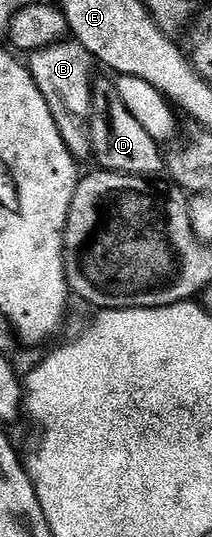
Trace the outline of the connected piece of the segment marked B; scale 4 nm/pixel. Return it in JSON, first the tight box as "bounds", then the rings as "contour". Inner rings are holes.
{"bounds":[28,41,96,161],"contour":[[[59,41],[28,55],[30,76],[36,81],[44,101],[48,101],[48,109],[52,113],[52,121],[56,121],[56,129],[60,129],[60,137],[64,137],[64,145],[68,145],[68,153],[79,161],[89,160],[90,149],[90,110],[94,96],[94,83],[90,74],[96,68],[96,61],[76,41]]]}

